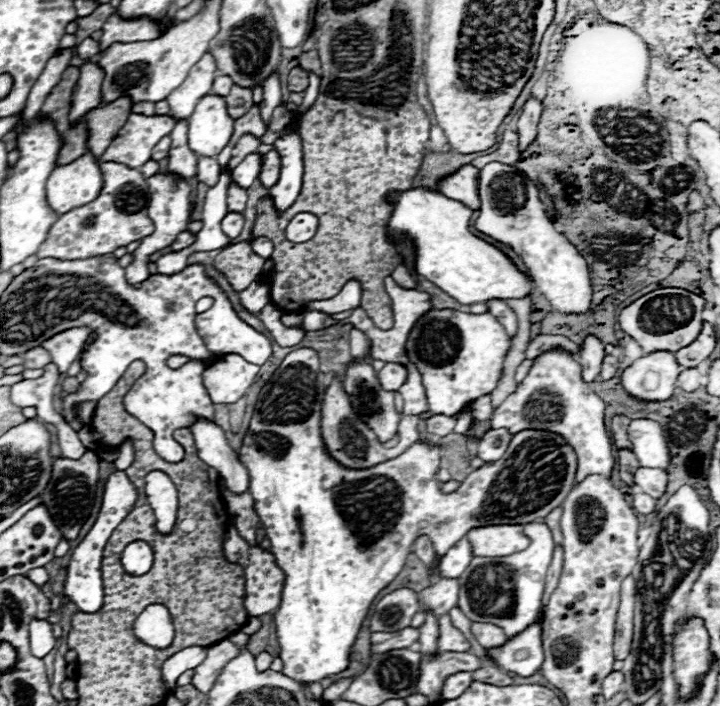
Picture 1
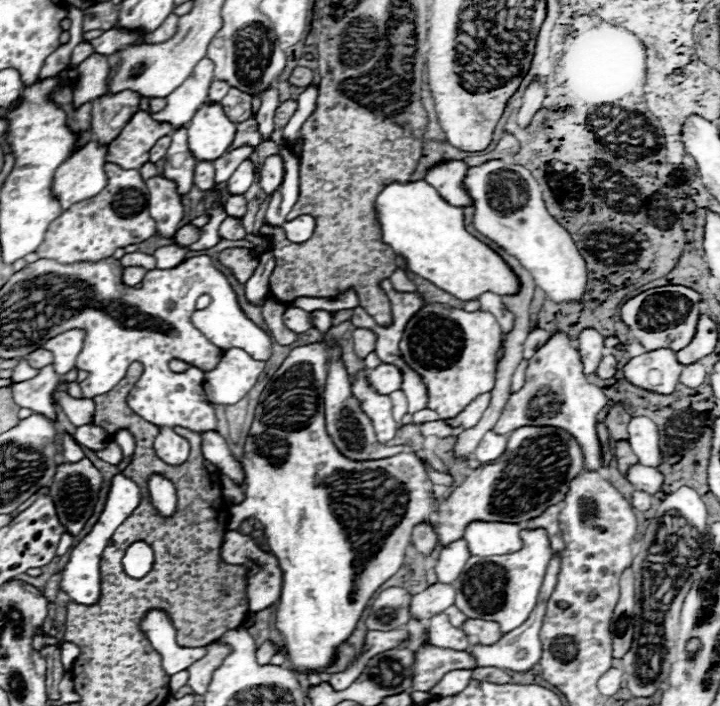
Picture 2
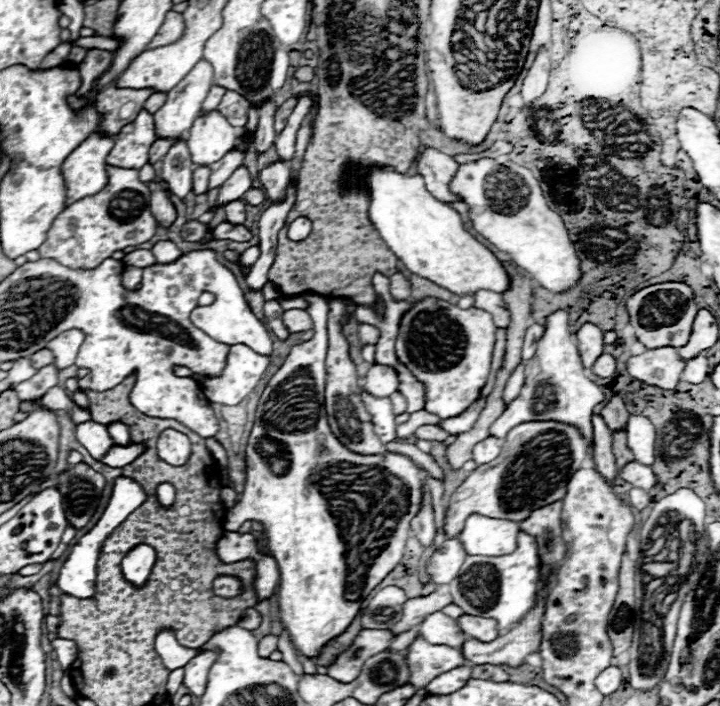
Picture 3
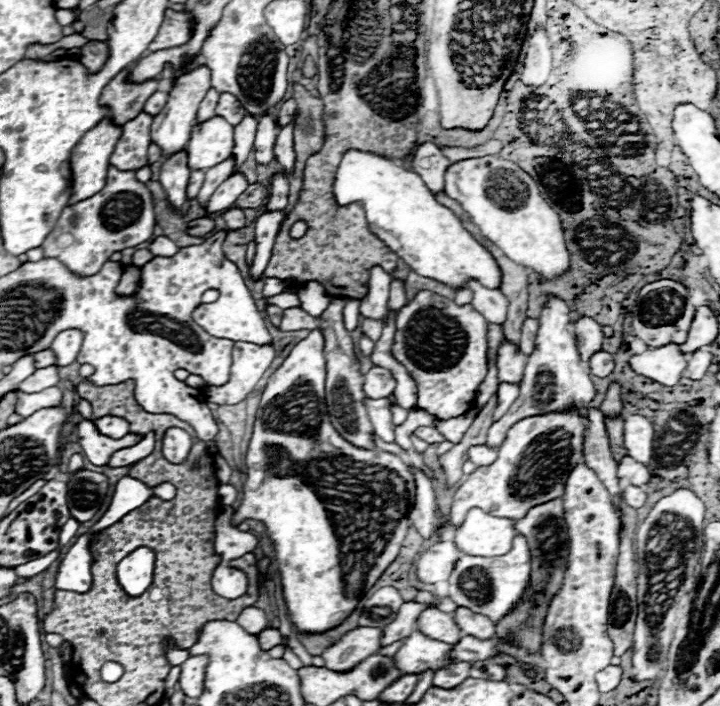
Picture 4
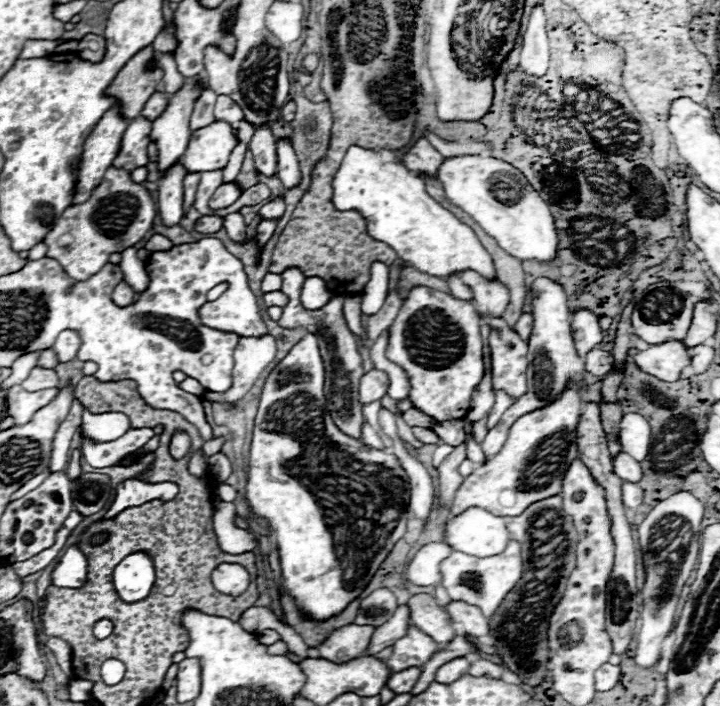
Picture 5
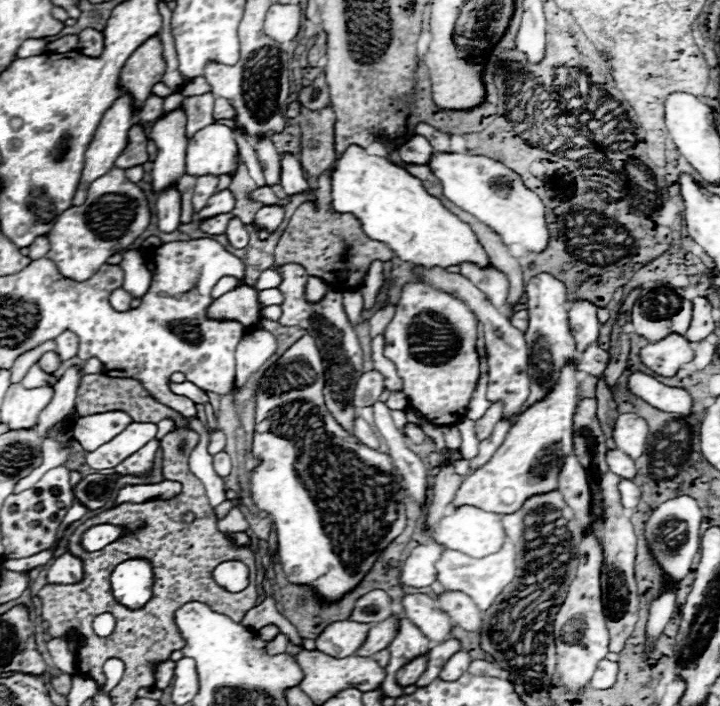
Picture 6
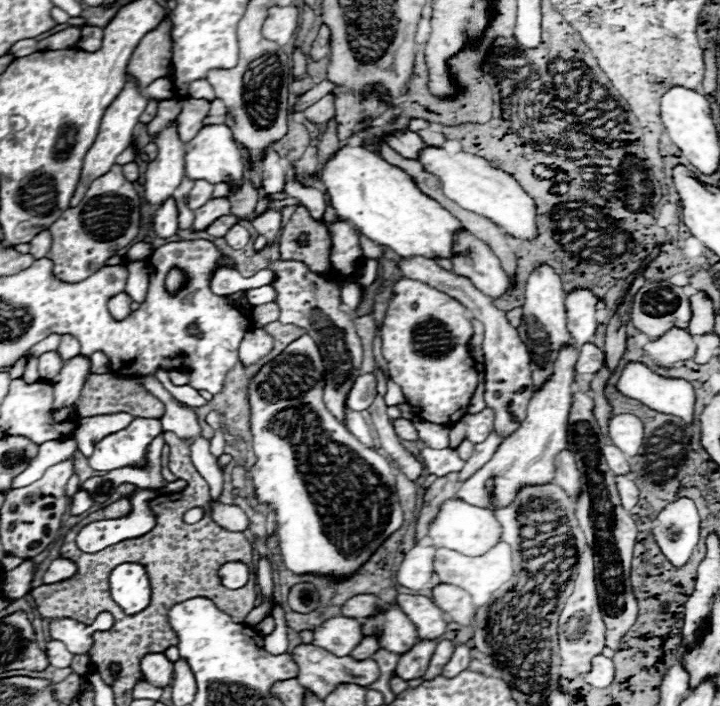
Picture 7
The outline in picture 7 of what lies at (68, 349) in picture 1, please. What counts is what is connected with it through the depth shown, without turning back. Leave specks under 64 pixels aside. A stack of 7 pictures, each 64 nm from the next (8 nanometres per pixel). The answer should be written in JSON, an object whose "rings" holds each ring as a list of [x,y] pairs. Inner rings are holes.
{"rings":[[[66,334],[66,336],[62,338],[60,346],[58,346],[58,354],[62,356],[62,360],[70,360],[70,358],[78,356],[78,354],[80,354],[80,342],[78,342],[78,338]]]}

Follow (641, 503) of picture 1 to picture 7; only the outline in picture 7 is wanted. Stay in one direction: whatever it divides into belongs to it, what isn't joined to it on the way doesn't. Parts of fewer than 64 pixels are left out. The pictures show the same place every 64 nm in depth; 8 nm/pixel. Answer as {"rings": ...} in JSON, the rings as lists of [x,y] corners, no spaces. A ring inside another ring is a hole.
{"rings":[[[616,476],[616,488],[618,488],[618,494],[620,494],[622,506],[626,510],[634,508],[636,502],[638,502],[638,488],[636,488],[634,480],[630,476]]]}

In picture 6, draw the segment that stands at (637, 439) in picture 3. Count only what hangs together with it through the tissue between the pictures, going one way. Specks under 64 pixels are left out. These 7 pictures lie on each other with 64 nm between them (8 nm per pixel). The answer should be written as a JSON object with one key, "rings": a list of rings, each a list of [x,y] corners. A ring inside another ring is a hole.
{"rings":[[[620,414],[614,424],[614,442],[616,448],[626,452],[630,458],[640,458],[646,448],[648,424],[636,414]]]}

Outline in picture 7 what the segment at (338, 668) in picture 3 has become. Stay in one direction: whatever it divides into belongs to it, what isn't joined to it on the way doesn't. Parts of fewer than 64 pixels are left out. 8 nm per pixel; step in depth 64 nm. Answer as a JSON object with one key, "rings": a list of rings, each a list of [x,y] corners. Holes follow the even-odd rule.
{"rings":[[[334,616],[314,630],[314,644],[334,652],[336,656],[348,656],[360,640],[360,622],[348,616]]]}

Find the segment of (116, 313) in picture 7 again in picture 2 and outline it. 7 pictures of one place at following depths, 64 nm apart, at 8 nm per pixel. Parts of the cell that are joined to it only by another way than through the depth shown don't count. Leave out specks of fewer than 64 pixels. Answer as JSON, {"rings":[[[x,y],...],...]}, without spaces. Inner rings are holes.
{"rings":[[[130,266],[130,268],[124,268],[122,280],[124,280],[126,286],[136,286],[136,284],[144,278],[144,274],[146,274],[144,268],[140,268],[140,266]]]}

